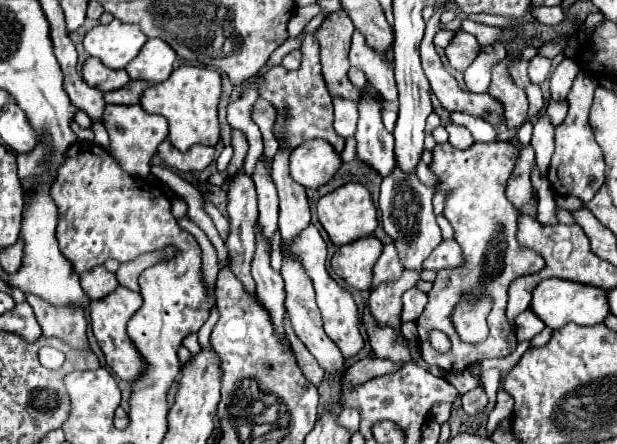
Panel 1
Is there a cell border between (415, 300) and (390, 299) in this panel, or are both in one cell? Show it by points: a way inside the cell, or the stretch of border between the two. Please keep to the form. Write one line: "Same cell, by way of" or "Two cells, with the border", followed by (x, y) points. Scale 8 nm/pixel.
Two cells, with the border (401, 323), (400, 312), (402, 309), (402, 296), (404, 295), (404, 292), (407, 292), (410, 288), (416, 287)

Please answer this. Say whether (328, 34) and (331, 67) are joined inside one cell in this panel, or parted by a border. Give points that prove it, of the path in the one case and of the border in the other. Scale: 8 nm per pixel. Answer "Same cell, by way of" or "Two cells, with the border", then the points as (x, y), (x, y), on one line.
Same cell, by way of (337, 52)

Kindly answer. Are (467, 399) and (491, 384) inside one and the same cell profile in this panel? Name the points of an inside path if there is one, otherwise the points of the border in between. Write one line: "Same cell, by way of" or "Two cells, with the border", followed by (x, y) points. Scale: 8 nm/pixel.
Two cells, with the border (483, 388), (486, 391), (487, 397), (489, 398), (489, 402), (484, 412)

